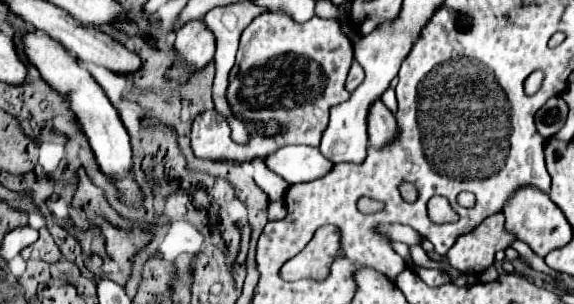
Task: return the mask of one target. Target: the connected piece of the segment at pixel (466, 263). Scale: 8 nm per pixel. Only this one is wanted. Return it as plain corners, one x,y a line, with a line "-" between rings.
495,213
487,217
479,229
459,237
459,241
455,241
441,263
447,263
461,273
483,273
493,265
495,253
507,249
511,241
513,237
503,233
503,215

